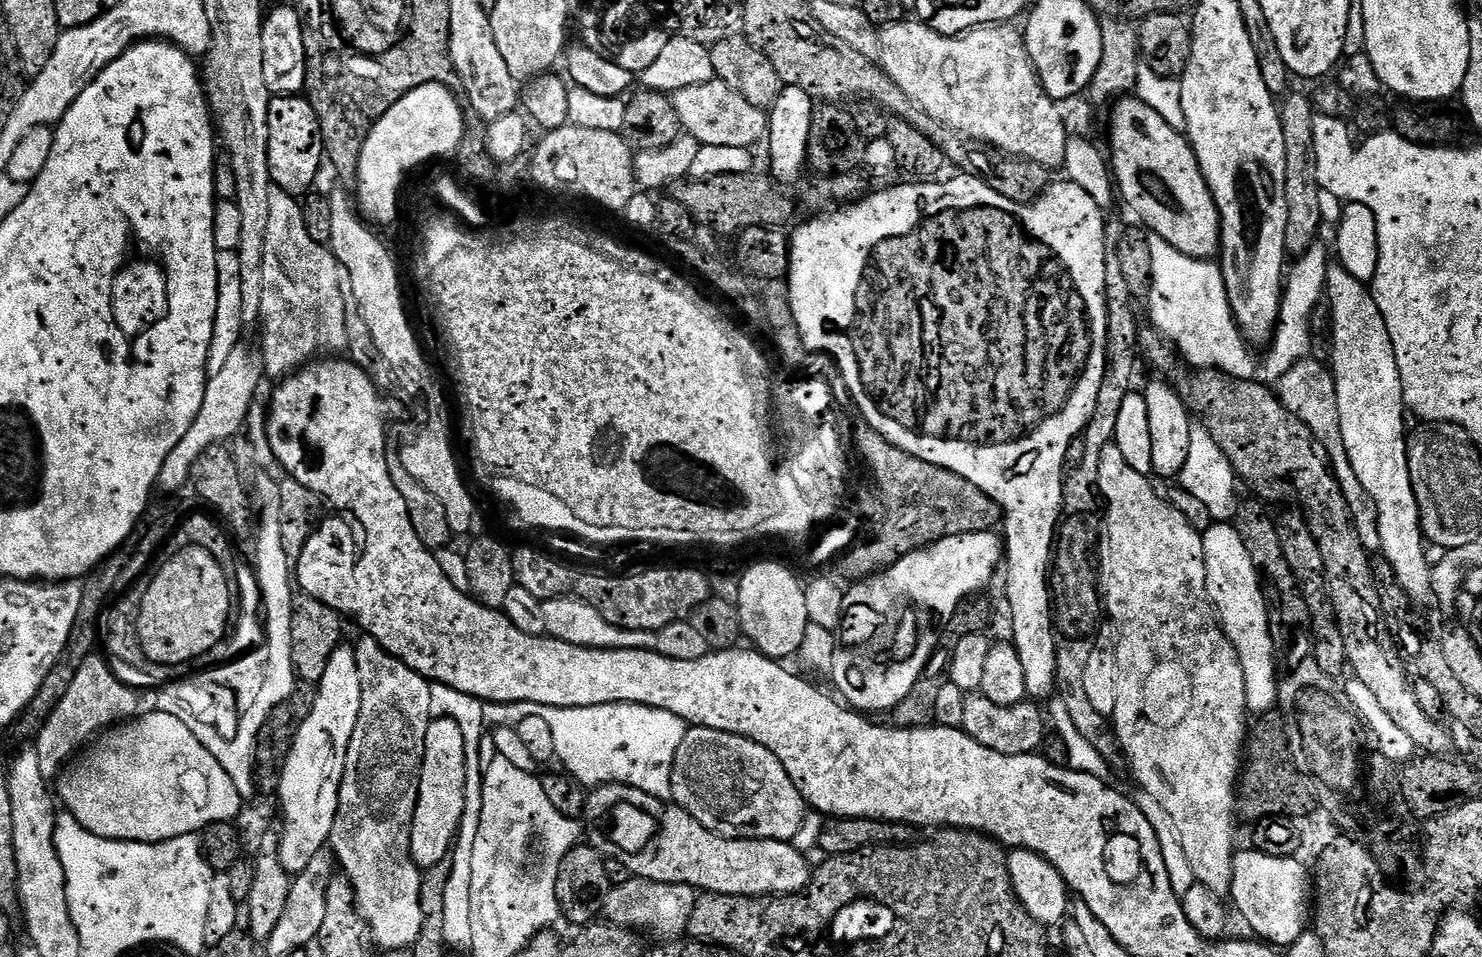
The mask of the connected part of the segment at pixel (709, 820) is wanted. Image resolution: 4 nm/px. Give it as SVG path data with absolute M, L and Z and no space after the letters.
M689 727L673 758L671 799L706 830L731 840L786 840L798 834L806 801L766 746L713 728Z

